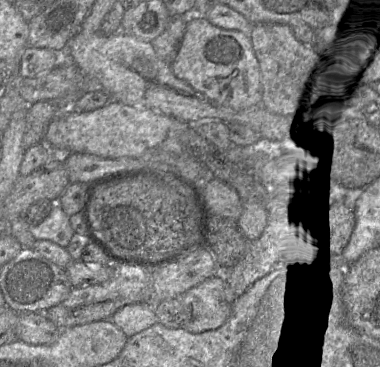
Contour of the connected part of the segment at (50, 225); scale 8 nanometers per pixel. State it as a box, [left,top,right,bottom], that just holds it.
[30,203,75,247]

